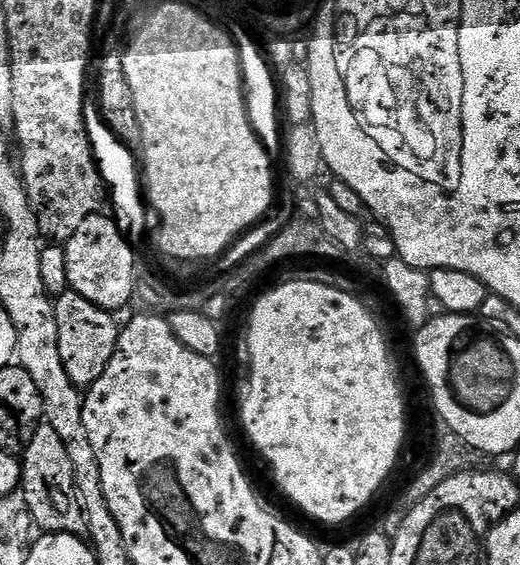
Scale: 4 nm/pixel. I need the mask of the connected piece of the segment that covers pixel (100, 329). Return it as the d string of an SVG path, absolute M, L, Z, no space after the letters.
M67 290L60 300L54 301L57 318L58 337L60 339L61 360L69 378L80 390L90 388L101 374L105 374L105 366L109 366L109 358L113 358L120 325L115 324L116 317L103 308L93 306L81 294Z

